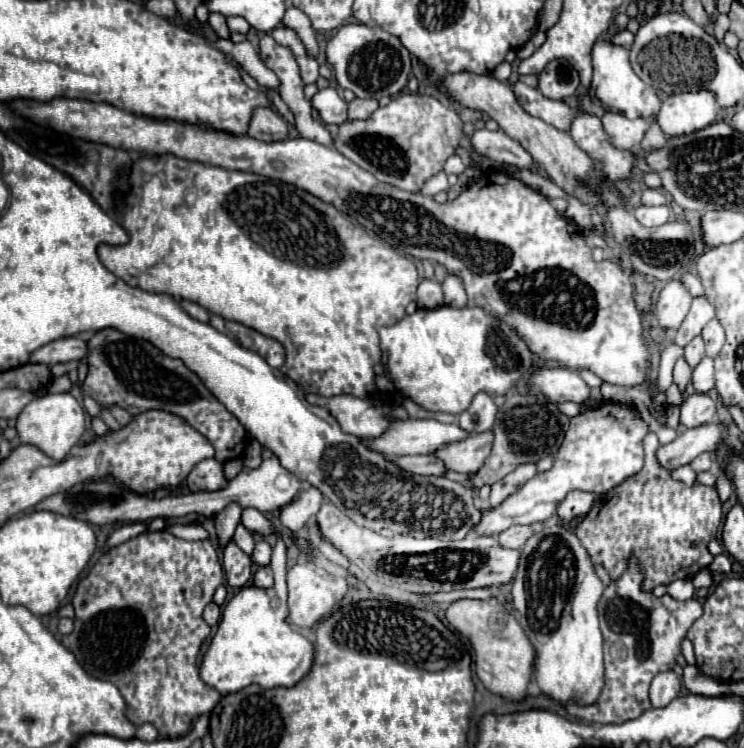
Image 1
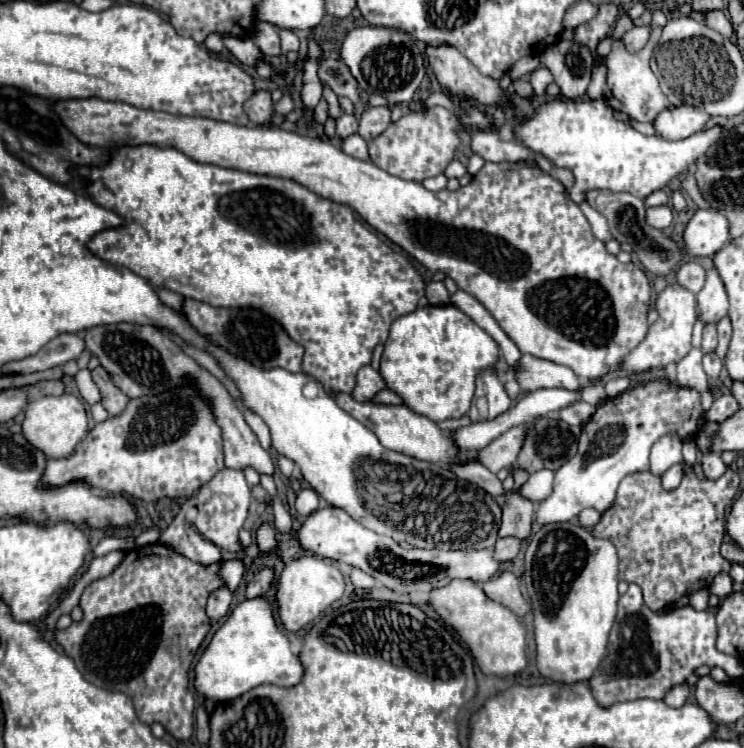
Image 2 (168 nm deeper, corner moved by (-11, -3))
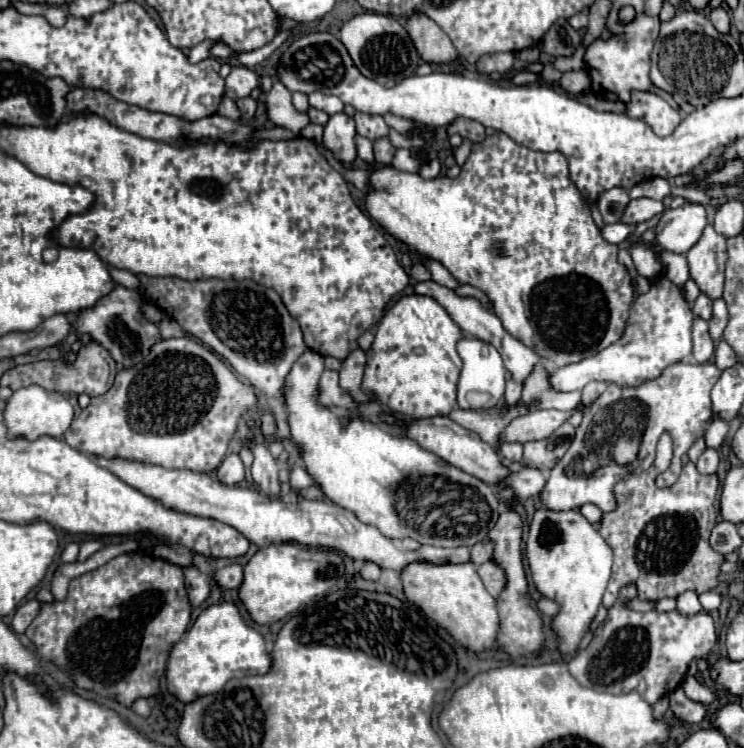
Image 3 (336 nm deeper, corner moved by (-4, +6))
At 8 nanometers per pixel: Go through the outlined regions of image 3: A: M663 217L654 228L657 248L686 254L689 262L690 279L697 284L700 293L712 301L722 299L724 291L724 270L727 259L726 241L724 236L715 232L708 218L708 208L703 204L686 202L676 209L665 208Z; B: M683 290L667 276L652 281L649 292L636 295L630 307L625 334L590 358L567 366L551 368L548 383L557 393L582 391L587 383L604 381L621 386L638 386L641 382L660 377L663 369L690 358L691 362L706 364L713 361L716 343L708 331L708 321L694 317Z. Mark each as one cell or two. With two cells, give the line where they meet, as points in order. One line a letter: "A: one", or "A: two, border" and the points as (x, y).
A: two, border (710, 224), (702, 231), (698, 240), (686, 253)
B: two, border (694, 317), (691, 326), (690, 358)

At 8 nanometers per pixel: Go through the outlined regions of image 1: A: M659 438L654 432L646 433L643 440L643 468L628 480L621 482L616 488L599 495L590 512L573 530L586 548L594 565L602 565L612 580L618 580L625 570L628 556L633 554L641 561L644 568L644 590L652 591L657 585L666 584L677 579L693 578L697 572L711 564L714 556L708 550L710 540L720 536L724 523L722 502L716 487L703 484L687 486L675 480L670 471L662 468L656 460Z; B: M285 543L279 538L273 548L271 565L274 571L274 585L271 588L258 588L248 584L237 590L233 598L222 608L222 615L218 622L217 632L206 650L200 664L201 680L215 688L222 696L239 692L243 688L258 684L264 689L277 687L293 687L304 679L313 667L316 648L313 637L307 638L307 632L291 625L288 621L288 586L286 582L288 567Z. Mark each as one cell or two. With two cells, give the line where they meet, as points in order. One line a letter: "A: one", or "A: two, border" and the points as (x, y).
A: one
B: one

